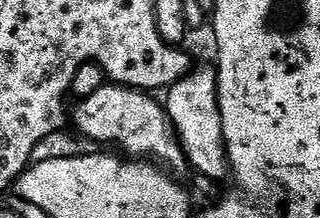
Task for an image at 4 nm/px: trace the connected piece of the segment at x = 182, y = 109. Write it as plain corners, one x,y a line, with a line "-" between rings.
195,67
183,80
171,86
165,96
164,107
182,143
187,165
195,173
206,175
213,182
219,182
225,176
227,179
231,175
230,159
224,142
224,122
220,118
217,71
213,67

